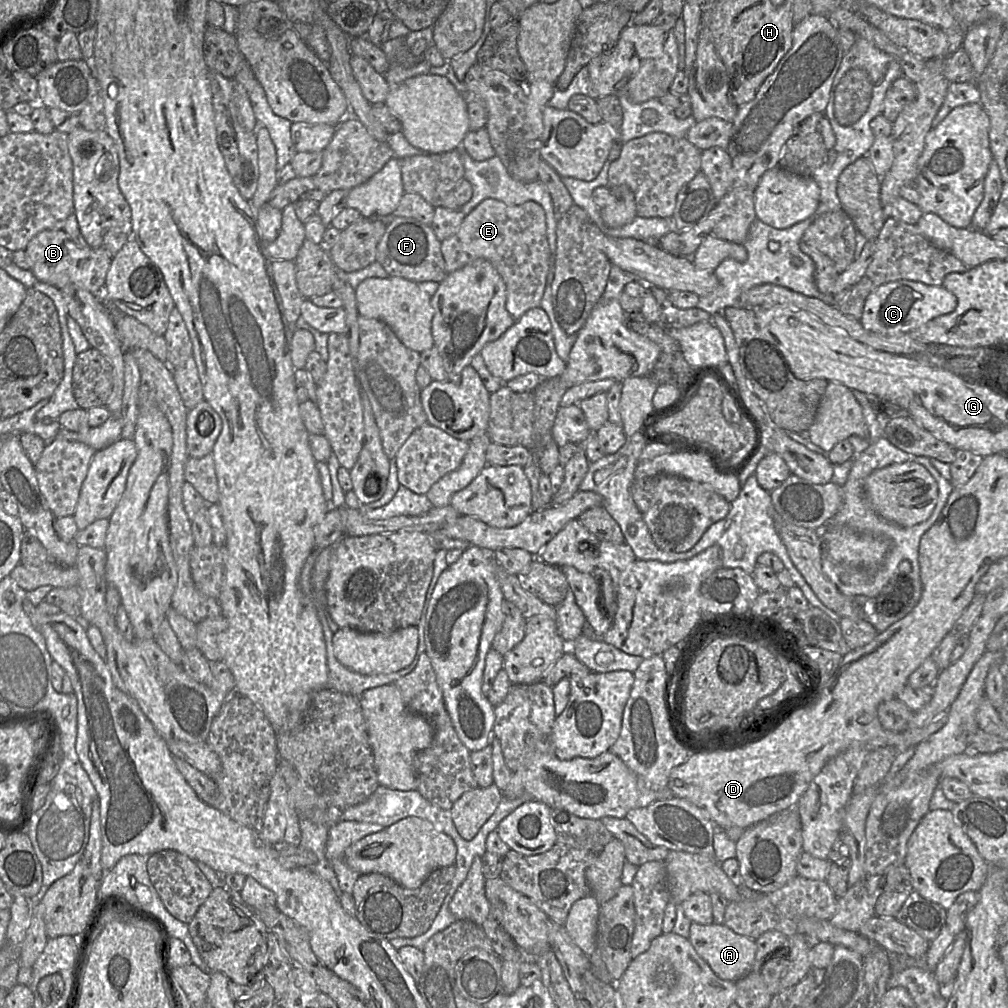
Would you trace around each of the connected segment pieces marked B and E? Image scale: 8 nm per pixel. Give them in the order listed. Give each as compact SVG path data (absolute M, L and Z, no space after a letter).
M43 230L37 233L24 250L37 281L59 289L67 285L76 285L92 294L97 294L105 284L111 256L104 247L80 248L63 230Z
M485 199L464 217L459 230L454 235L441 242L445 270L449 274L476 260L490 262L505 283L506 309L516 322L526 311L540 306L545 291L551 267L551 251L546 230L546 214L539 204L526 202L518 206L509 206L498 200Z

